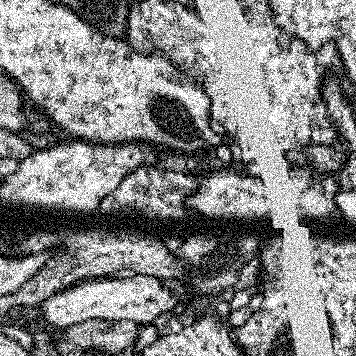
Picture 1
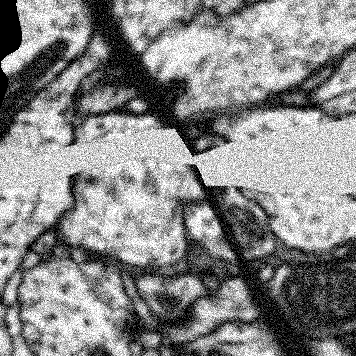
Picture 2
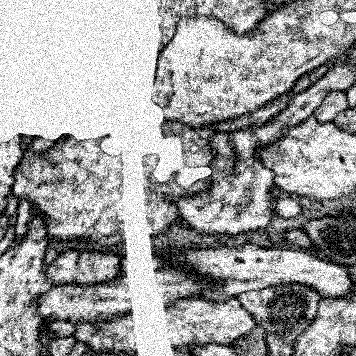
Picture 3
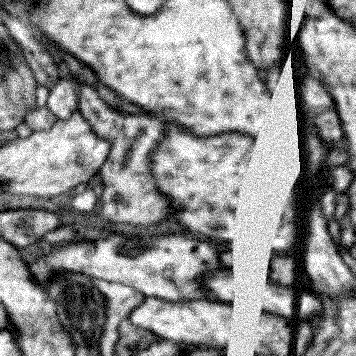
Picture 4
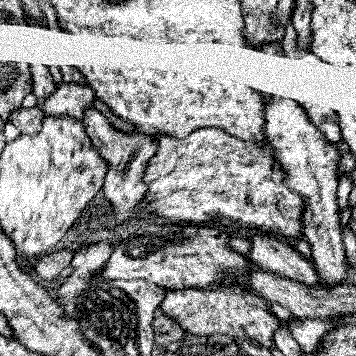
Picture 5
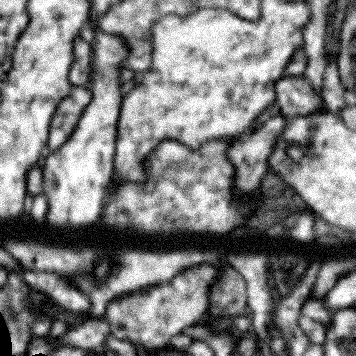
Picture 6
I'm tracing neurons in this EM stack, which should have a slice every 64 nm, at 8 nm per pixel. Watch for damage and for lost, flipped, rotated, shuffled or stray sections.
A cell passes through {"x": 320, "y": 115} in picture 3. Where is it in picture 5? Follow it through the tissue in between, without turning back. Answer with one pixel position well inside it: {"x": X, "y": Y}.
{"x": 70, "y": 100}

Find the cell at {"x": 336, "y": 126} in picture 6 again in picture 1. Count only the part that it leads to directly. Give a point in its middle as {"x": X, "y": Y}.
{"x": 62, "y": 191}

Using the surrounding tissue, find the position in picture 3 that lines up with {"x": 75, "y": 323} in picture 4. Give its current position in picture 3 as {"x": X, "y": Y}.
{"x": 299, "y": 322}

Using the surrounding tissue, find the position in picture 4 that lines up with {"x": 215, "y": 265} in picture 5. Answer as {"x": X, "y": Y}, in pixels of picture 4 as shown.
{"x": 218, "y": 279}

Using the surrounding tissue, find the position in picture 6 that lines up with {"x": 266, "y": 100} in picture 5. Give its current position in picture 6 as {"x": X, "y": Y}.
{"x": 115, "y": 105}

